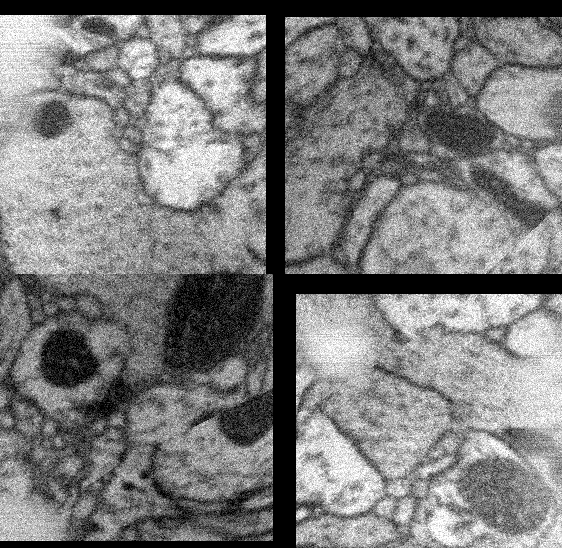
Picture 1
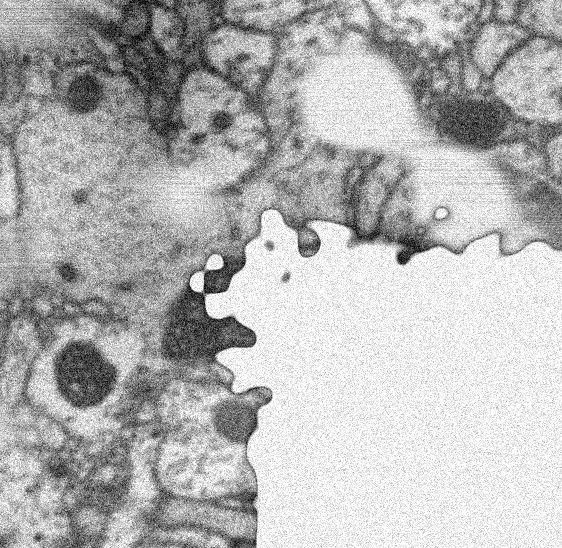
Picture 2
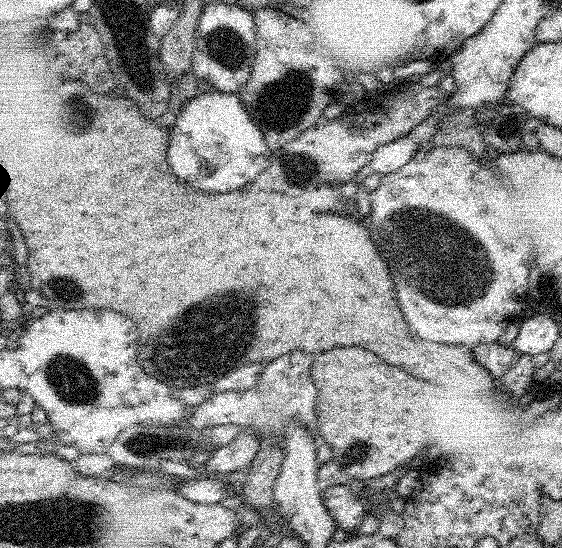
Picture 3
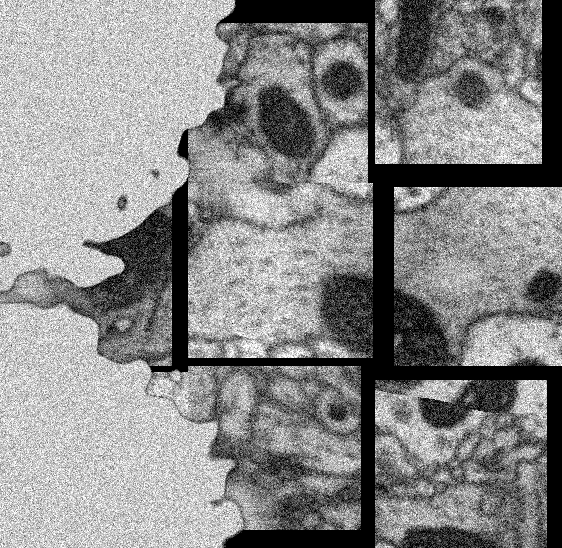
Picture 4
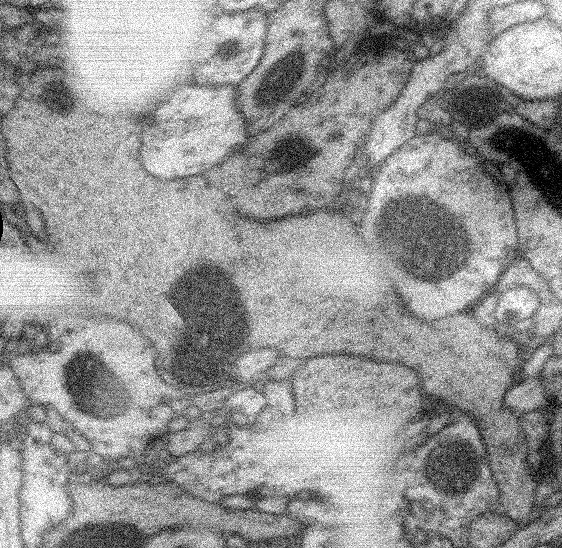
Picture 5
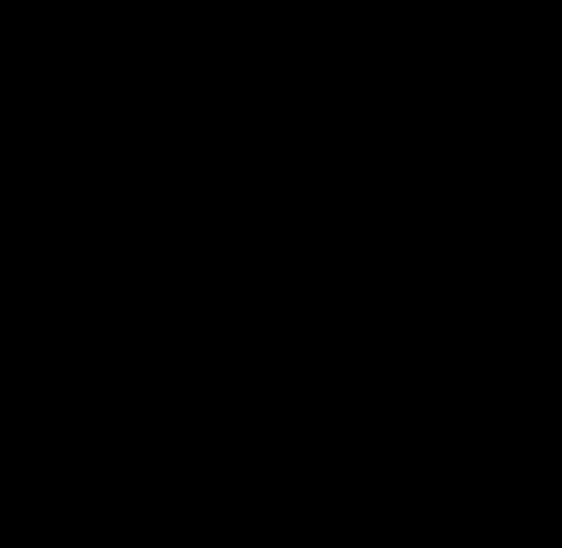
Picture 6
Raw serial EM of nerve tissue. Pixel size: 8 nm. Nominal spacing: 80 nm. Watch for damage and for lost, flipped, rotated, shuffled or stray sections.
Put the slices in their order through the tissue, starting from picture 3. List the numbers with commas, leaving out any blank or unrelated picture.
3, 4, 5, 2, 1

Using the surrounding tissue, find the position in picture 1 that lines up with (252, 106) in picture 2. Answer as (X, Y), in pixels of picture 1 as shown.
(225, 125)

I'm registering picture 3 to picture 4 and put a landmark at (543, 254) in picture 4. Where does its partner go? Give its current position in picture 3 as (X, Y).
(72, 256)

